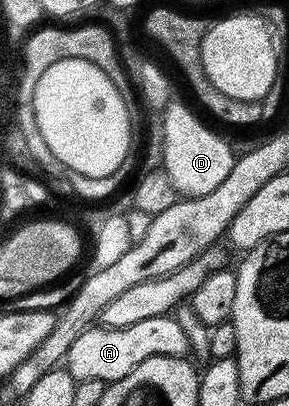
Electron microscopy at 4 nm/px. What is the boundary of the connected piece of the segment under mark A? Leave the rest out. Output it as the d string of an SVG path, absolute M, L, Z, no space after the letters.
M173 316L153 317L152 319L140 319L140 323L132 323L132 327L91 327L85 329L72 343L64 358L64 365L71 376L78 381L84 379L100 379L107 383L124 379L128 371L132 371L144 359L164 355L168 359L181 357L189 350L188 339L184 331Z

